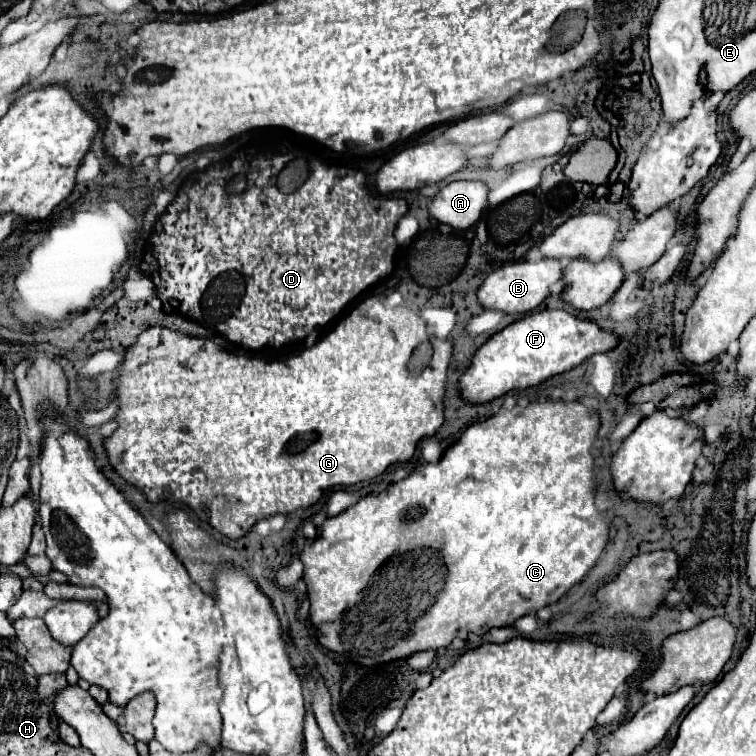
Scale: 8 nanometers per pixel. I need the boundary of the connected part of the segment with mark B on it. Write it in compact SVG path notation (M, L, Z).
M540 258L540 260L522 260L516 264L504 264L498 270L490 272L484 284L478 290L478 300L484 308L496 308L510 314L530 312L538 308L550 294L550 286L562 278L564 264L558 258Z

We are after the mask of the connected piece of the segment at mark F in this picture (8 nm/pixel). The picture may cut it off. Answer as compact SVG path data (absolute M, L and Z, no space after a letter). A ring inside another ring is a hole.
M542 310L542 312L532 312L528 316L524 316L522 320L512 322L510 326L506 326L502 332L496 332L472 358L470 368L462 374L460 378L460 392L466 400L470 402L490 402L510 390L520 390L520 388L528 388L534 384L544 382L546 378L554 376L554 374L562 374L568 372L572 368L576 368L578 364L582 364L588 356L598 354L598 352L608 352L612 348L616 348L620 342L620 336L606 332L604 328L600 328L594 320L584 320L580 316L570 314L568 310Z

